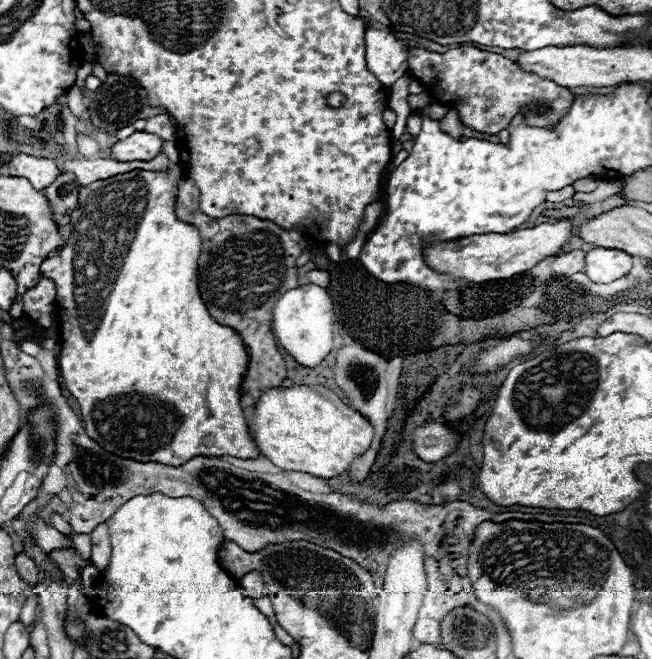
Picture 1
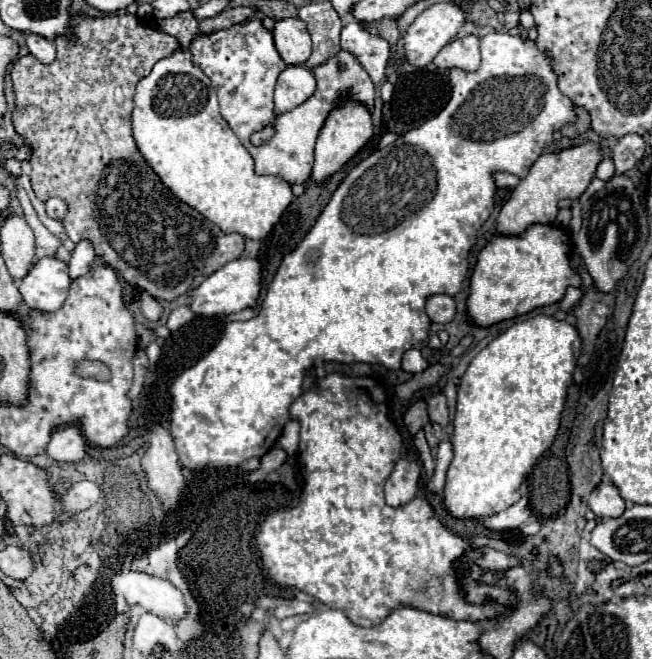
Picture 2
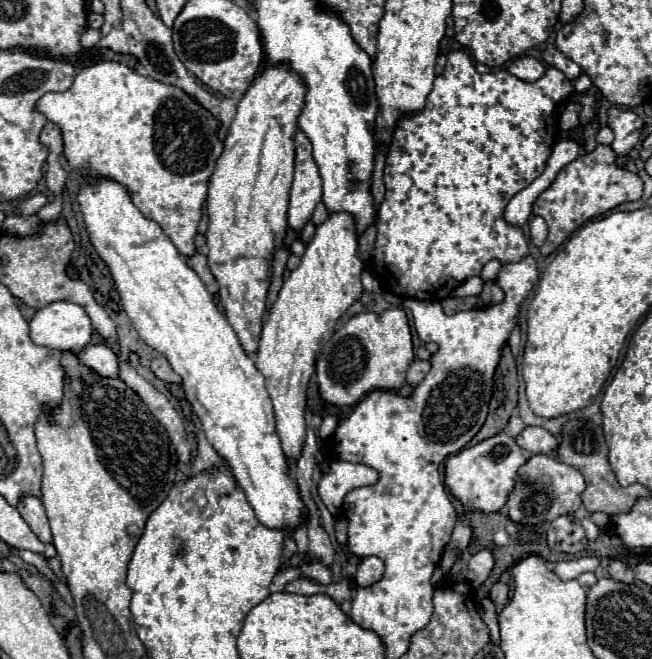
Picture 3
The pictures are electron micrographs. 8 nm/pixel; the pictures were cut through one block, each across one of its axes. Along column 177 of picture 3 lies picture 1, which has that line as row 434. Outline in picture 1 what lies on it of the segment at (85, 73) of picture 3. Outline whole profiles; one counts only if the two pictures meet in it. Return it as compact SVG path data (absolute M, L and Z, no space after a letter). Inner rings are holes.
M174 164L168 174L132 170L128 174L118 174L108 180L98 180L90 186L80 188L80 204L72 212L72 234L68 238L68 246L56 256L48 258L40 270L54 280L56 284L56 304L62 312L62 350L60 350L60 370L64 378L64 386L76 398L86 434L98 442L104 450L136 460L136 462L158 462L166 466L182 466L190 458L196 456L234 456L234 458L256 458L260 456L256 444L248 436L244 412L240 408L240 386L244 380L244 372L248 366L246 348L232 332L232 328L216 324L198 292L198 256L200 256L200 234L192 224L180 222L174 216L174 186L182 168Z

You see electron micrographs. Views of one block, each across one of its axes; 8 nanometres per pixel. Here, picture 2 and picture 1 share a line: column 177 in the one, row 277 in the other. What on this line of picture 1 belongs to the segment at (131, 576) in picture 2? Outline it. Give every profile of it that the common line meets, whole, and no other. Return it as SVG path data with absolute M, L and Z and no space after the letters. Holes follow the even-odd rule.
M594 248L586 252L584 258L584 274L598 284L608 284L616 278L622 278L632 268L632 256L622 250L610 248Z

